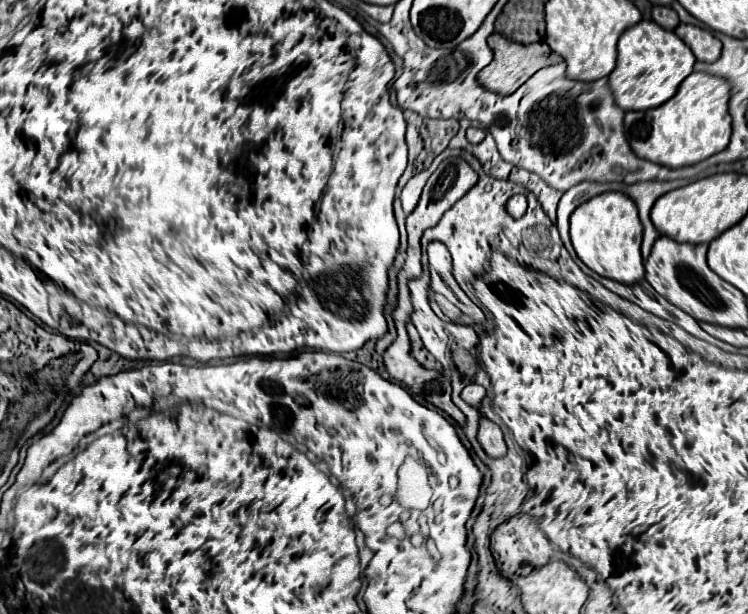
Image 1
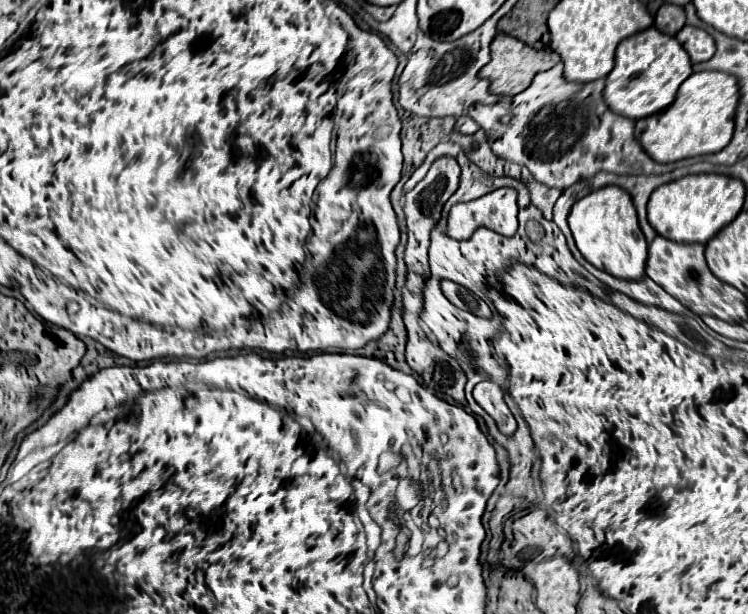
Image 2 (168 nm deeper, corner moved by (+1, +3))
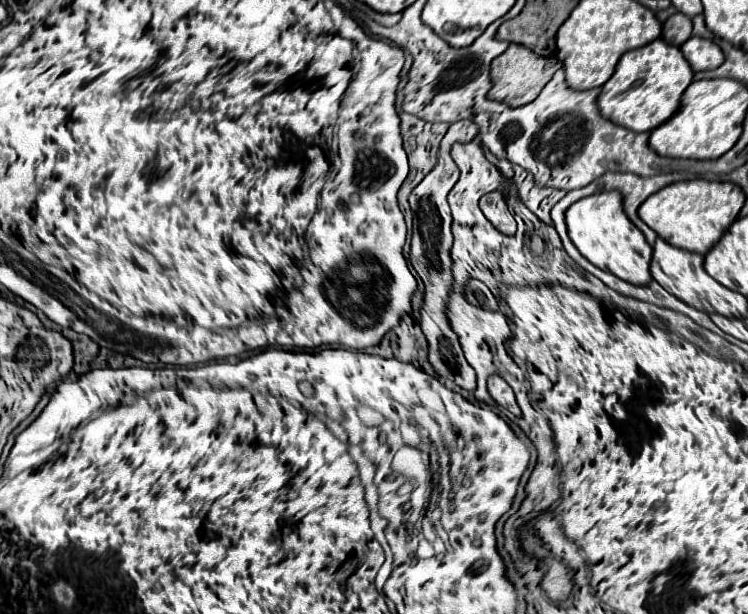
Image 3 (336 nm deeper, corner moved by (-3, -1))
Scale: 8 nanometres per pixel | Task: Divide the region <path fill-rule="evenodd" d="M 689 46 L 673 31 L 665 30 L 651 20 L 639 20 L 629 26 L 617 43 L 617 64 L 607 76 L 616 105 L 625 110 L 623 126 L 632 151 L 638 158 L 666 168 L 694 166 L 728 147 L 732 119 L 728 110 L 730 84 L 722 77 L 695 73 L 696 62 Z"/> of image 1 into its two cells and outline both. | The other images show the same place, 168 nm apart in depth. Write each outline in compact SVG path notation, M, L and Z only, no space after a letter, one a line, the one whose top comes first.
M639 20L637 24L629 26L620 36L617 43L617 64L607 76L608 85L614 95L616 105L625 112L642 111L657 108L674 96L678 86L686 76L693 73L696 62L694 53L689 46L673 31L665 30L651 20Z
M708 73L686 76L674 96L651 110L625 112L623 126L632 151L638 158L666 168L694 166L728 147L732 119L728 110L730 84Z

